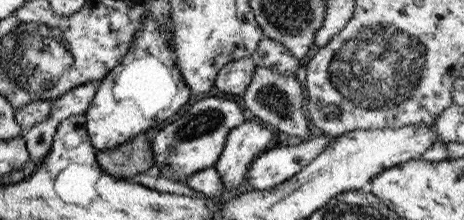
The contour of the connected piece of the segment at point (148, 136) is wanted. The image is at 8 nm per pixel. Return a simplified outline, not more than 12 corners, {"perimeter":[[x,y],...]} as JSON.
{"perimeter":[[152,133],[95,155],[100,169],[118,180],[154,163]]}

